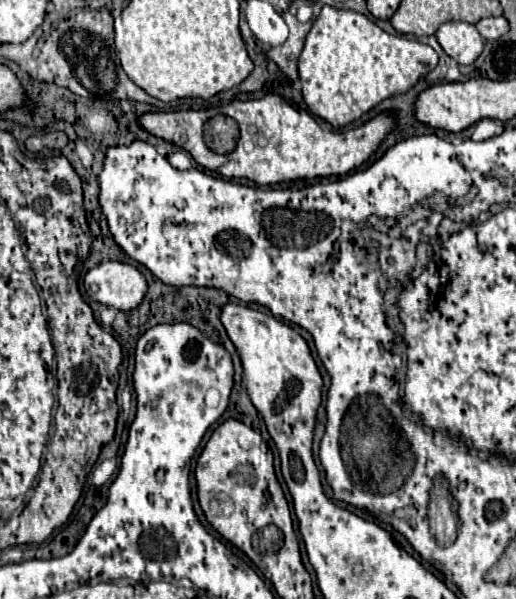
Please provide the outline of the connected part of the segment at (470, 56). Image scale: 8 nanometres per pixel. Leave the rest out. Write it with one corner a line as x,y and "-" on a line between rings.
444,22
438,28
436,38
444,52
458,64
472,64
484,48
480,32
468,22

